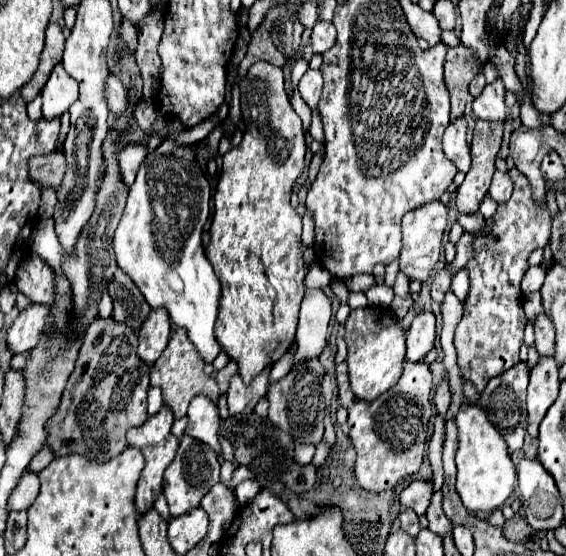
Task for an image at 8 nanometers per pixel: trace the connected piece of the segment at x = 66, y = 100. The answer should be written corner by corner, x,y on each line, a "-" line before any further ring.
57,64
41,90
43,96
43,120
59,118
77,100
77,82
69,78
63,64

